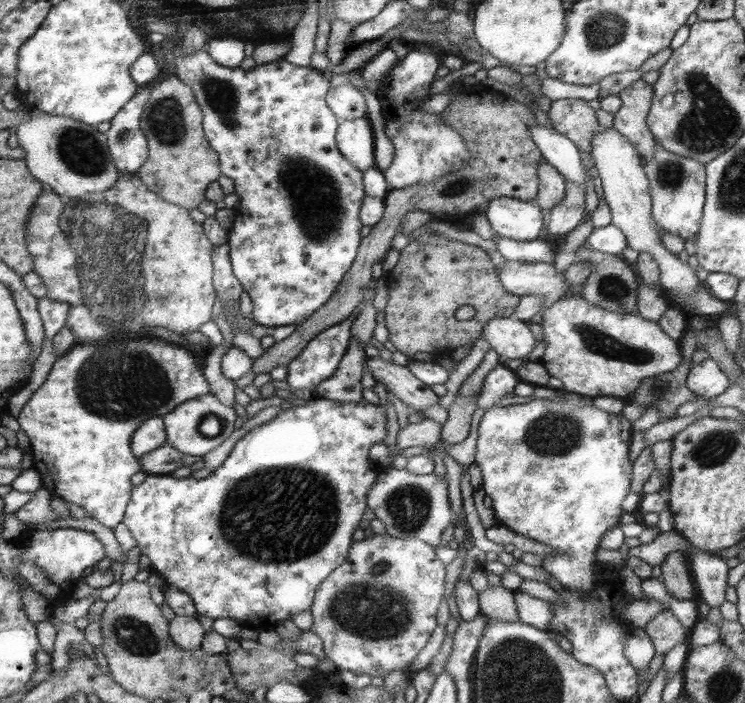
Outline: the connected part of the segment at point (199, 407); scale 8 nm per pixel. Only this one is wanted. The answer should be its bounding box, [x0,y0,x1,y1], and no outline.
[162,394,235,456]

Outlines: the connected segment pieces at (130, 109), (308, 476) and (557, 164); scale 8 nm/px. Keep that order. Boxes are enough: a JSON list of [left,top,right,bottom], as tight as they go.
[[104,87,151,175],[121,396,387,630],[529,124,585,190]]

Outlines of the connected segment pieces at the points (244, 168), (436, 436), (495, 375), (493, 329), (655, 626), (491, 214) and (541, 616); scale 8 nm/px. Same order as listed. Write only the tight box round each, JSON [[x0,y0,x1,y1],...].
[[173,33,364,327],[396,418,441,448],[476,363,519,410],[480,317,535,360],[644,609,690,655],[484,197,546,240],[513,591,551,632]]

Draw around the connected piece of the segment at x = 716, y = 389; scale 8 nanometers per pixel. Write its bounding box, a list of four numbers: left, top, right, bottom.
[686,358,729,400]

